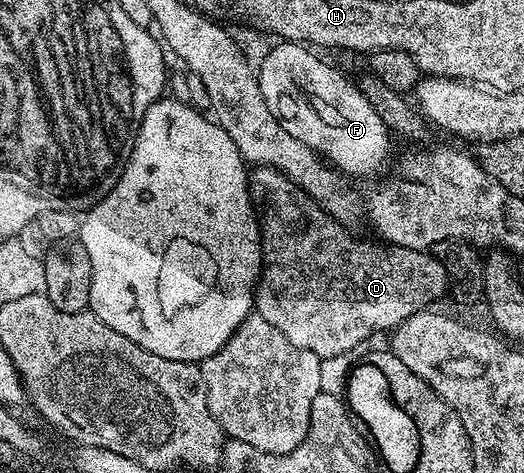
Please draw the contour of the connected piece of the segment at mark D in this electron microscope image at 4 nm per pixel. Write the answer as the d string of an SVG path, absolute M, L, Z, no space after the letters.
M255 166L248 174L248 190L260 219L260 246L264 252L254 309L270 327L278 327L294 347L314 351L321 359L340 357L358 348L371 333L395 330L410 315L435 306L435 301L449 292L446 267L431 252L359 241L282 171Z

